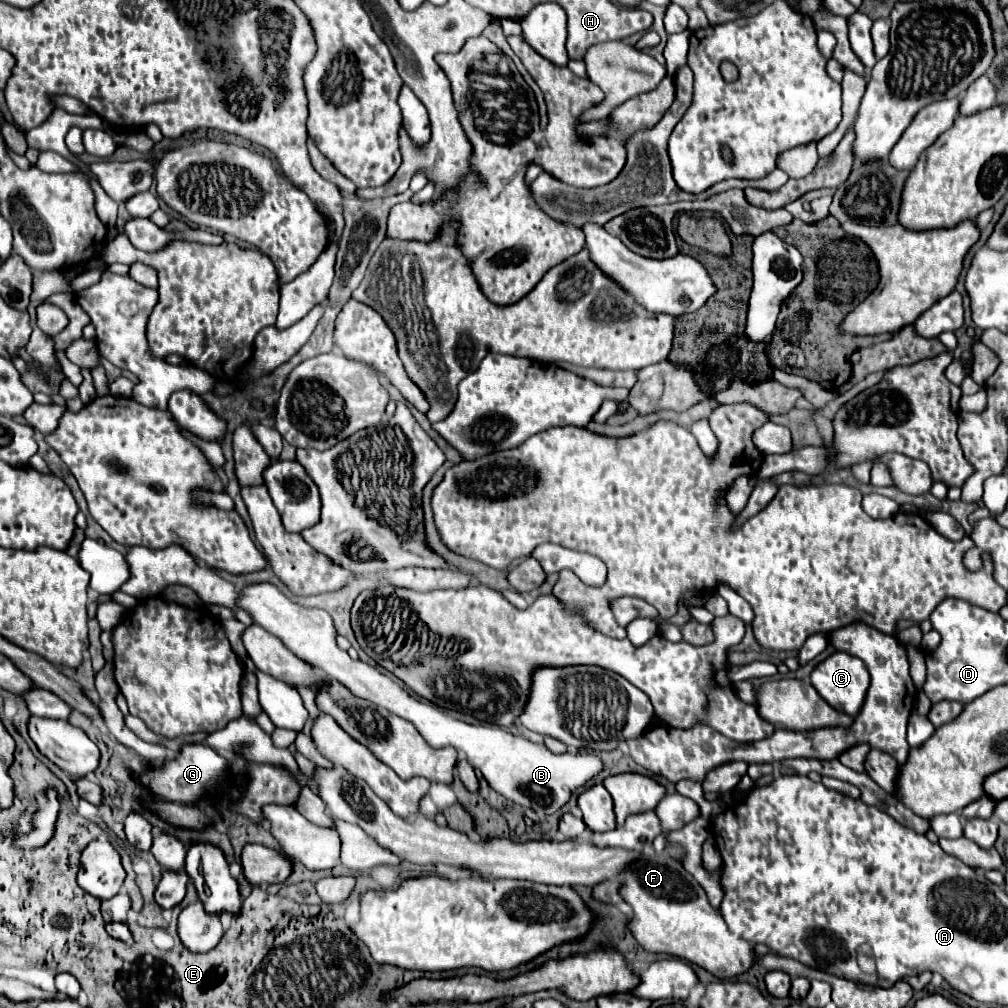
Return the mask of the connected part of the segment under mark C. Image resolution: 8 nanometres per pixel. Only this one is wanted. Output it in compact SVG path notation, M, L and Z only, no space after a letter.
M845 652L831 654L811 672L811 684L823 700L853 718L861 710L869 680L865 664Z

